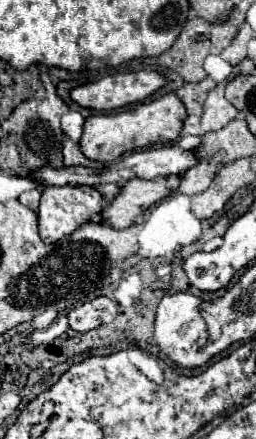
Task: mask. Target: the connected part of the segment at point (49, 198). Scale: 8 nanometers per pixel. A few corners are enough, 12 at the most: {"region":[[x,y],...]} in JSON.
{"region":[[47,186],[39,206],[45,244],[69,236],[103,198],[93,186]]}

